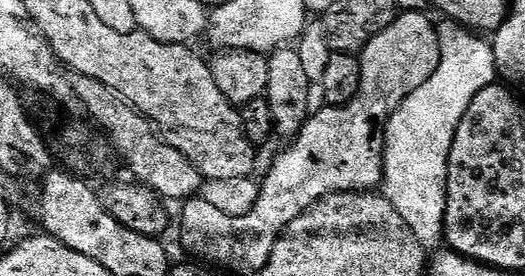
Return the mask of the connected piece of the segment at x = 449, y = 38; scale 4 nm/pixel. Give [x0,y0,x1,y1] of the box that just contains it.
[382,19,498,251]

